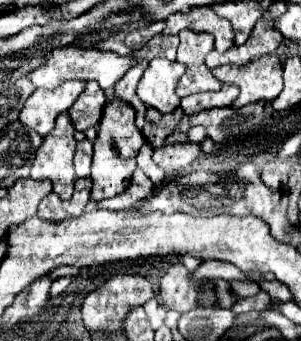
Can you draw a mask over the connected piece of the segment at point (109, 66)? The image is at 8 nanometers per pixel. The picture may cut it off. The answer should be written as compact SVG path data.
M68 46L48 50L44 52L44 56L40 56L40 60L42 64L36 70L32 70L28 76L36 88L46 88L46 90L54 90L66 80L84 80L84 82L94 80L102 90L110 90L136 64L136 58L130 56L124 58L108 50L98 50L98 48L82 50L82 48L68 48Z

